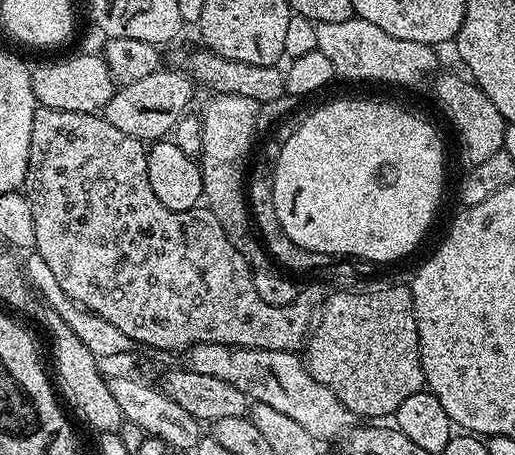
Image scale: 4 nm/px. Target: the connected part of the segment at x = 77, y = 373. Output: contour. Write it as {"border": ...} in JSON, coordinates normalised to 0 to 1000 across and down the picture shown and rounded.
{"border":[[[95,679],[87,681],[82,708],[85,708],[87,723],[93,725],[95,741],[101,743],[97,815],[105,826],[107,848],[113,853],[115,875],[128,888],[130,901],[142,914],[148,910],[167,936],[181,938],[186,952],[231,949],[233,930],[243,927],[241,910],[237,899],[229,899],[229,881],[221,881],[221,864],[214,864],[206,824],[194,818],[196,800],[188,785],[167,767],[157,743],[128,714],[126,705],[120,705],[113,688]]]}

